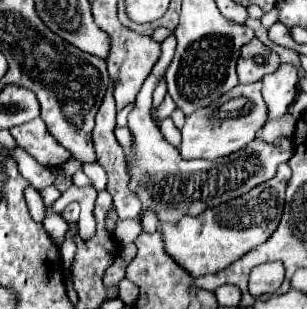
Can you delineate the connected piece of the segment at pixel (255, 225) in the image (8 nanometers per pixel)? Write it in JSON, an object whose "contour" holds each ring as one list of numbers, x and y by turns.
{"contour":[[284,164,278,168,278,174,252,188,250,192,228,200,220,206,204,210,200,216,184,216,180,222,162,222,160,232,164,238,164,250,170,258,174,258,188,274,202,276,214,274,242,258,254,246,266,242,274,228,280,222,282,206,284,206,284,190,290,178,290,166]]}

